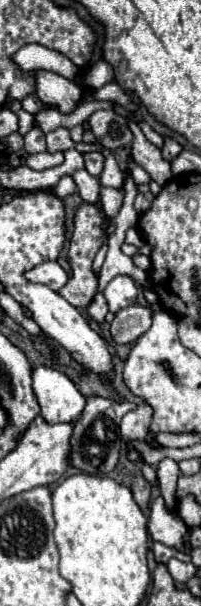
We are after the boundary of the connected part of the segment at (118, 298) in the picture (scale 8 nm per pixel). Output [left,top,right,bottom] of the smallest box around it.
[103,275,137,313]

